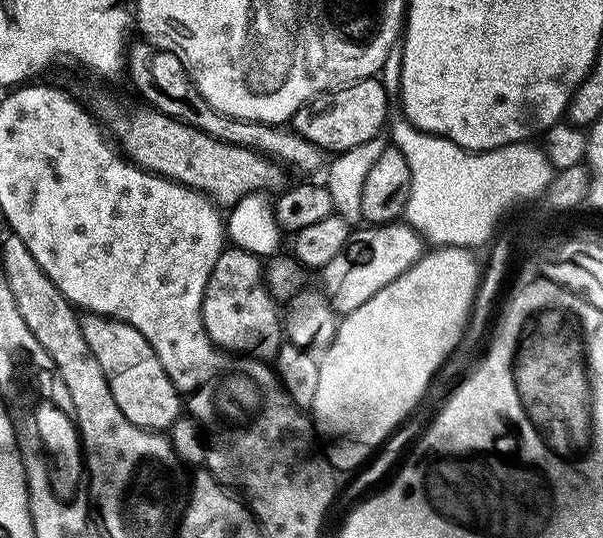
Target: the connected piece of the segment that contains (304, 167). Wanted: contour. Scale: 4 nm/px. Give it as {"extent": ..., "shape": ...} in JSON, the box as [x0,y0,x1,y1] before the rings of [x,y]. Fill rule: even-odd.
{"extent":[127,40,323,176],"shape":[[[144,40],[135,42],[127,50],[127,74],[129,70],[129,78],[133,81],[134,88],[149,101],[146,103],[152,109],[163,112],[199,132],[207,132],[207,136],[215,136],[215,140],[223,140],[227,144],[235,144],[254,150],[257,154],[264,154],[266,158],[272,158],[274,162],[281,163],[282,167],[290,171],[298,170],[301,176],[316,175],[313,173],[321,166],[323,151],[315,144],[311,144],[311,140],[307,140],[285,124],[248,122],[211,108],[211,104],[203,100],[199,88],[189,77],[179,56],[175,56],[170,50],[158,50]]]}

